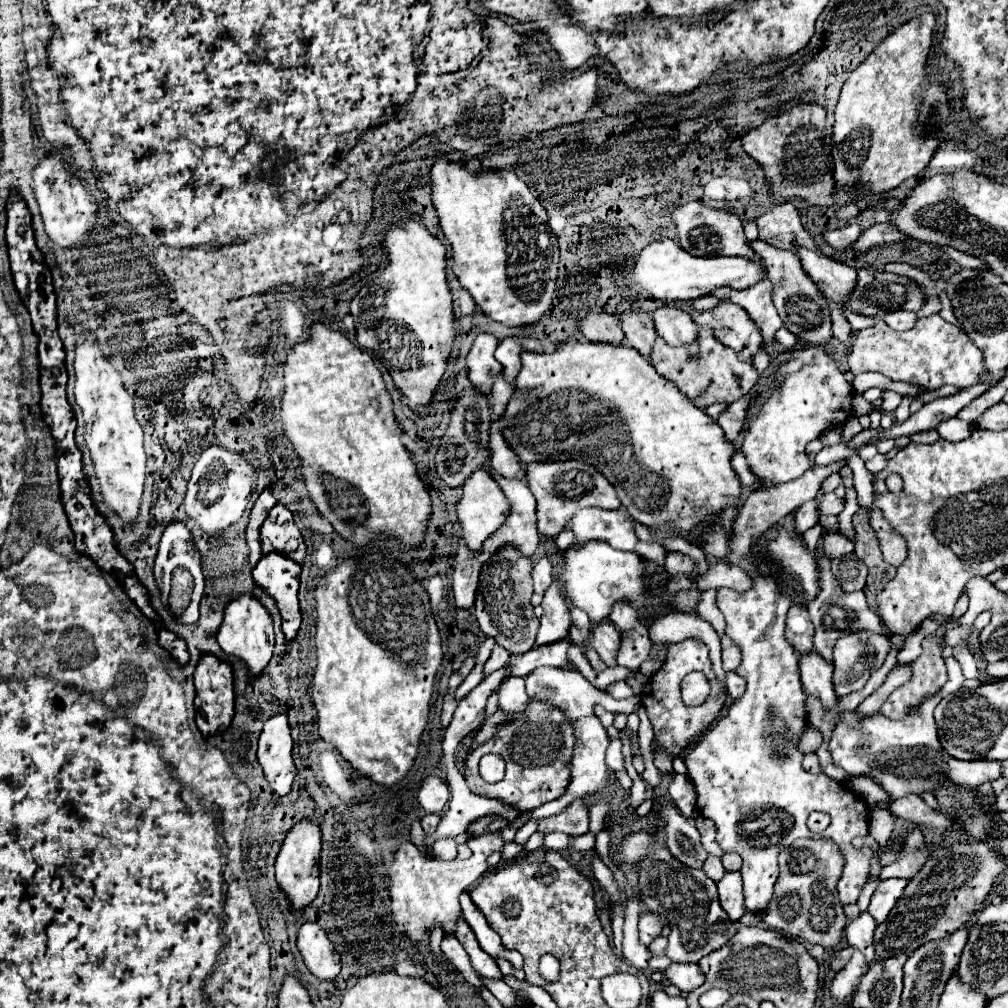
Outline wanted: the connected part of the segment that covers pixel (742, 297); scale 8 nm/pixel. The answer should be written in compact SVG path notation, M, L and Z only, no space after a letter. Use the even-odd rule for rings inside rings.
M764 278L760 284L754 284L746 290L732 290L732 288L718 288L714 296L728 298L734 304L740 304L750 320L758 326L762 338L764 338L764 350L768 354L774 354L774 334L784 326L774 304L772 304L772 282Z

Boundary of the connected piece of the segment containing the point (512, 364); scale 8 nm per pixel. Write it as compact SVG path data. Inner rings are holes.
M506 338L500 342L496 350L496 360L504 366L504 380L514 386L514 380L522 368L520 354L526 350L542 352L542 346L532 338Z

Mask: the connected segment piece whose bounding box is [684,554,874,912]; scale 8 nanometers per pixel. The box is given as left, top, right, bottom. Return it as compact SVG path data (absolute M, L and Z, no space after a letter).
M754 554L748 556L748 576L752 578L752 588L746 592L736 592L732 588L718 588L716 606L726 618L726 634L736 640L742 648L742 664L736 670L742 678L748 680L746 692L740 700L734 700L732 706L720 716L704 736L688 750L686 754L686 768L688 778L692 778L692 784L698 794L698 810L704 818L710 818L716 824L716 842L724 852L736 852L742 856L742 878L744 878L744 896L746 896L746 908L750 912L764 912L774 896L774 884L776 884L776 858L782 848L790 846L796 838L810 836L806 820L810 812L822 810L832 816L830 826L824 832L824 838L836 842L840 846L840 852L846 858L842 878L838 882L840 902L854 904L868 880L870 872L870 858L872 850L868 846L856 846L856 838L864 838L868 834L868 814L870 808L856 792L852 792L848 786L840 784L838 780L832 780L826 774L810 774L802 768L804 754L798 750L800 736L808 730L808 718L806 718L806 692L800 682L800 670L798 670L798 654L794 652L792 644L784 638L786 628L786 612L792 606L790 598L776 586L776 580L772 576L762 574L758 568L758 558Z

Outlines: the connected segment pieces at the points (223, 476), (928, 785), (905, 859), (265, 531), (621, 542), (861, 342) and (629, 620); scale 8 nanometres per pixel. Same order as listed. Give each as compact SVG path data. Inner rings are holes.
M218 444L206 448L192 470L188 492L184 498L188 518L196 520L208 534L218 534L226 526L240 520L250 496L256 492L256 468L242 452L226 450Z
M942 692L924 700L918 714L904 716L902 720L890 720L880 712L872 716L860 716L856 710L842 712L828 746L834 764L842 766L850 776L874 778L892 798L934 792L948 778L948 764L944 762L946 752L936 736L932 716L940 698Z
M914 828L906 836L906 840L904 840L902 856L894 864L882 868L880 880L888 880L888 878L904 878L904 880L910 880L922 868L924 860L928 858L926 854L920 852L920 846L924 846L924 844L926 844L926 840L924 840L922 830L920 828Z
M282 502L270 510L266 522L262 524L260 538L262 554L278 550L296 562L302 562L306 556L306 542L302 538L302 532L294 524L292 512Z
M582 508L574 518L570 528L574 530L578 542L602 540L616 550L634 552L636 532L634 520L628 516L626 508L602 510L602 508Z
M938 314L920 318L908 332L892 330L884 320L878 320L874 328L860 330L852 342L852 354L848 356L852 374L880 372L890 380L904 380L910 384L936 390L944 384L968 388L984 380L982 352L970 342L970 338L956 326L948 324Z
M616 604L610 622L621 634L618 664L628 670L638 670L650 653L651 640L648 628L640 622L638 612L628 604Z

